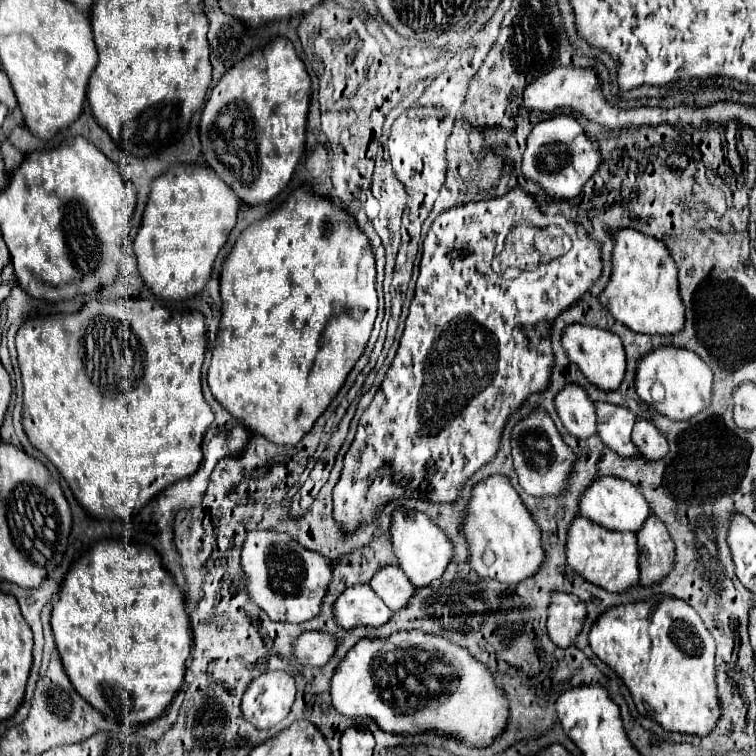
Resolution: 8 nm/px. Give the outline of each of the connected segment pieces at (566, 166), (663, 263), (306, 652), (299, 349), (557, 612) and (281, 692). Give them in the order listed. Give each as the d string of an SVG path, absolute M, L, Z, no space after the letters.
M557 115L547 121L539 121L523 153L523 179L537 181L551 199L571 199L581 193L583 185L601 165L601 149L593 139L583 131L581 123L571 115Z
M635 229L613 231L613 275L601 293L601 303L629 329L645 335L675 335L683 331L685 309L679 297L677 265L663 241Z
M309 631L303 633L295 643L295 657L305 667L323 667L339 645L339 637L331 633Z
M301 187L277 210L267 215L265 219L255 221L241 233L233 251L223 263L221 299L223 299L223 315L219 321L217 341L213 347L213 361L207 373L207 381L213 397L233 417L237 417L243 425L247 425L247 429L263 435L271 443L297 445L313 429L315 421L325 413L333 397L339 393L347 375L351 373L357 359L363 355L365 345L369 341L369 335L377 317L377 291L375 291L375 257L373 257L371 245L367 243L367 237L359 231L355 219L339 203L335 205L331 199L319 197L311 193L307 187Z
M553 593L547 619L547 631L551 641L563 649L575 645L575 639L585 623L585 617L587 605L581 597L569 593Z
M267 671L245 691L243 717L259 729L271 729L283 721L295 701L295 677L287 671Z

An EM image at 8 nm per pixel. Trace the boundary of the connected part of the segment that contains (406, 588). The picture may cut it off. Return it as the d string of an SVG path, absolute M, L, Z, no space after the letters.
M399 567L381 569L369 581L369 585L385 601L385 605L391 607L393 611L407 607L411 597L415 595L415 589L417 589L411 585L411 581L405 577L405 573Z

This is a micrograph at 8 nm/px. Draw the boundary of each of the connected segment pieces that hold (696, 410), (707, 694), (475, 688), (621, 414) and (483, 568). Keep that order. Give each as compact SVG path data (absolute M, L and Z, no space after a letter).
M657 347L639 361L635 377L637 393L661 415L681 421L699 415L707 405L711 405L713 393L713 369L697 355L679 347Z
M663 597L653 609L653 603L617 605L605 611L589 633L589 643L595 655L607 663L629 687L637 711L643 717L655 719L665 731L689 735L709 735L721 719L721 701L715 683L715 639L703 625L693 607L681 599Z
M399 631L387 639L361 639L333 675L331 697L339 713L347 717L371 717L387 733L405 737L435 733L463 741L469 747L489 747L509 721L509 701L487 665L471 657L461 645L423 631Z
M597 403L597 435L603 443L621 457L641 457L639 449L631 441L631 429L635 415L627 407Z
M493 475L477 483L467 507L469 513L463 521L463 535L467 537L471 551L469 565L479 573L479 577L515 585L533 577L541 569L545 561L541 529L507 477Z

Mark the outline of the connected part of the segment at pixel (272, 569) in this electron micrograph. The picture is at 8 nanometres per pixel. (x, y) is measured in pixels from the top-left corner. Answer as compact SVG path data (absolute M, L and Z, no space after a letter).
M251 531L243 545L241 565L249 579L249 595L271 619L305 623L321 611L323 597L331 583L331 565L315 551L301 547L287 533Z

